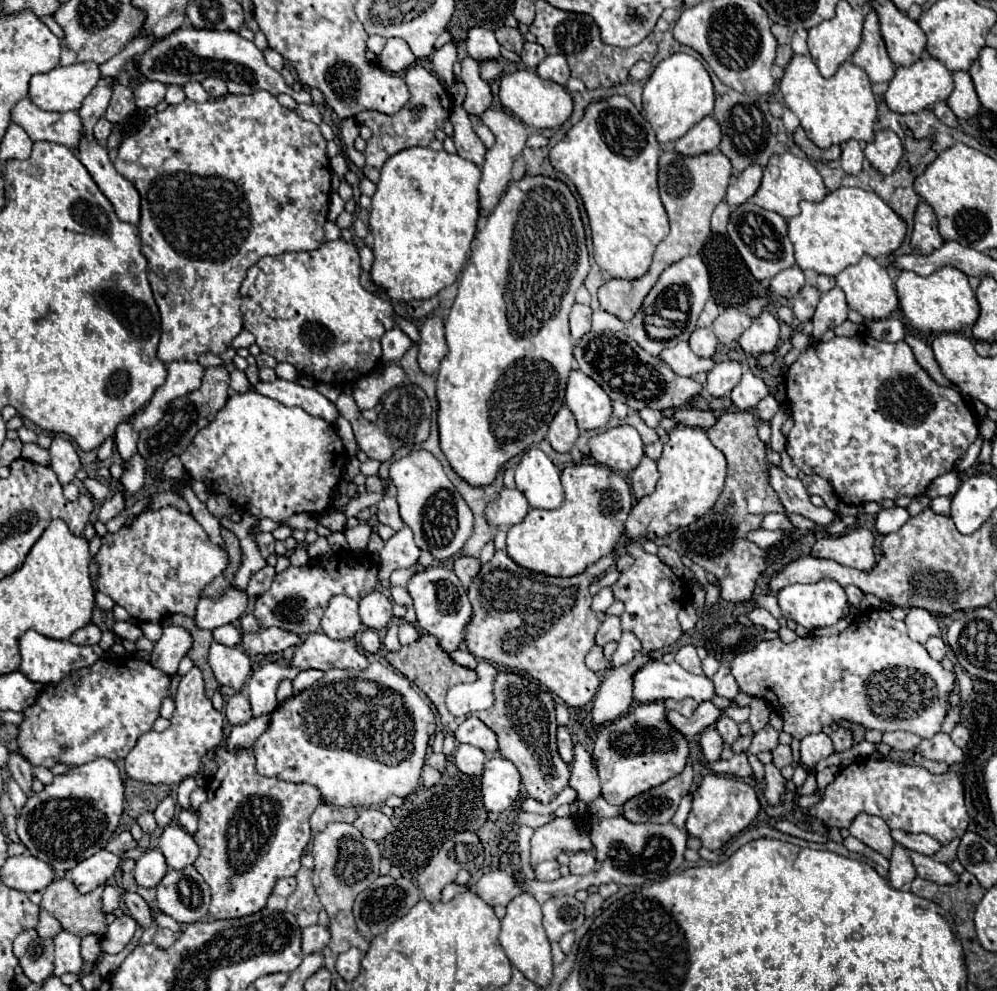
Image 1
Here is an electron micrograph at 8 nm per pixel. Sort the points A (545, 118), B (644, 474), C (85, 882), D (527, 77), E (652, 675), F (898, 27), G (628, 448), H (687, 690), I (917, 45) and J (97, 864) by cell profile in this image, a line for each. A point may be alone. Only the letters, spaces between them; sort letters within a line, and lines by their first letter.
A D
B
C J
E H
F I
G

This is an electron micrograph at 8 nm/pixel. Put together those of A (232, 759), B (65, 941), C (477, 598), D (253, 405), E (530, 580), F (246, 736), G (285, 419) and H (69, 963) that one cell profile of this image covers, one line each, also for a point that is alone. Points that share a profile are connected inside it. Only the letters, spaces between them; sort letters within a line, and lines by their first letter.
A
B H
C E
D G
F

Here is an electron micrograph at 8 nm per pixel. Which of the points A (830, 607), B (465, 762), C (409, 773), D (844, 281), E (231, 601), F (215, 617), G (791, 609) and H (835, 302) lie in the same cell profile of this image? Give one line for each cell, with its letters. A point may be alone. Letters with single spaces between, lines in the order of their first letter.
A G
B
C
D
E F
H

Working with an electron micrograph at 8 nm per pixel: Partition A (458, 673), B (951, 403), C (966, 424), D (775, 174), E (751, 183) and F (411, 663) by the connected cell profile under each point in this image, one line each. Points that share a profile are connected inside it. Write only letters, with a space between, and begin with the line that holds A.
A F
B C
D
E

